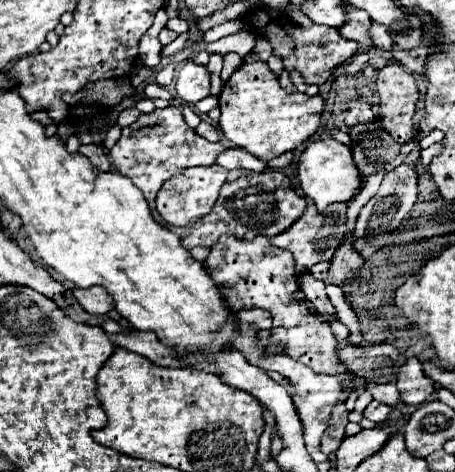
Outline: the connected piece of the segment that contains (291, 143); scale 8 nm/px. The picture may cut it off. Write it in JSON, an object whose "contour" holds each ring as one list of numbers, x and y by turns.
{"contour":[[248,54,244,64,230,76,220,94,220,130,230,142,230,148,244,148,252,156,268,162,288,150,298,148,320,128,324,100,320,96,308,98,306,94,288,94,280,88,278,78,270,72,266,62]]}

